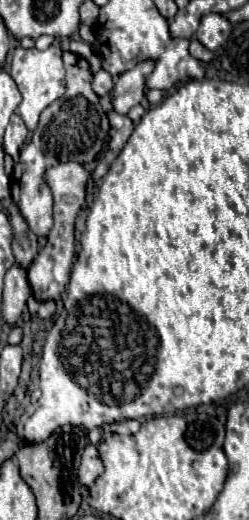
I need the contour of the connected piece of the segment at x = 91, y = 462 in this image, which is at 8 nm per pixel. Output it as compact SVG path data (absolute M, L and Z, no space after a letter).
M88 444L82 454L82 464L78 470L78 478L84 486L92 486L98 478L98 448L94 444Z

